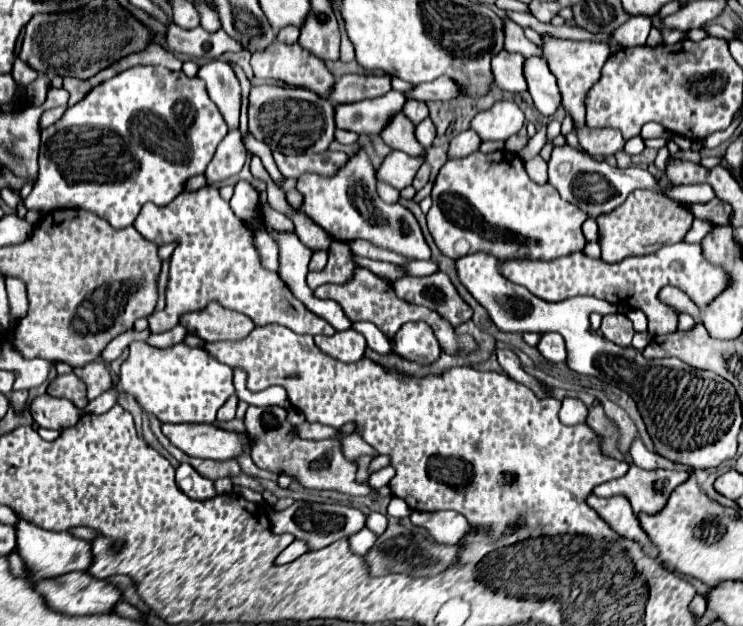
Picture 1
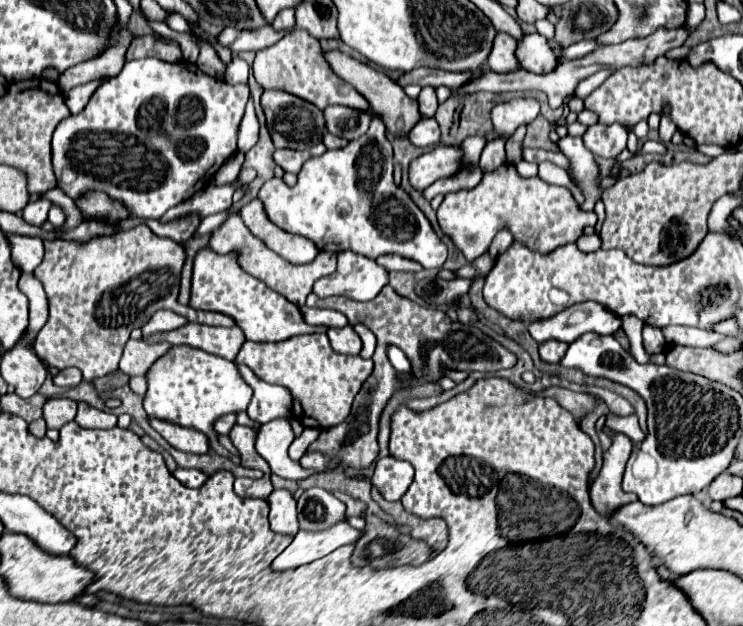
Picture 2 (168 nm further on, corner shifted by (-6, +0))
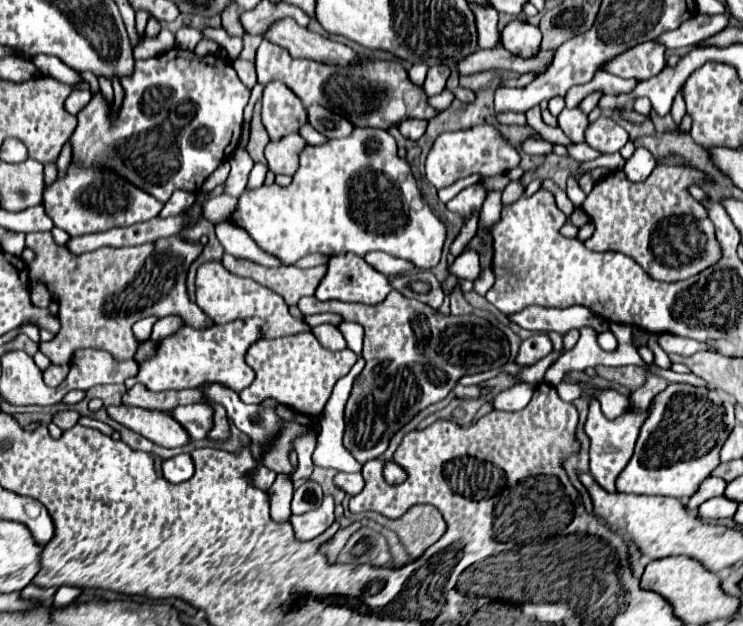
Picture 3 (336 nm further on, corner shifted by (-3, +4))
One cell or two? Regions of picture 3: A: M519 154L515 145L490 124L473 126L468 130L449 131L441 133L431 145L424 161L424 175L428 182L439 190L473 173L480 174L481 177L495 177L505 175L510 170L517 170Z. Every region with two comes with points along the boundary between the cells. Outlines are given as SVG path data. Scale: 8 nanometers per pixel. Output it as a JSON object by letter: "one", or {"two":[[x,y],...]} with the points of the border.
{"A":"one"}

